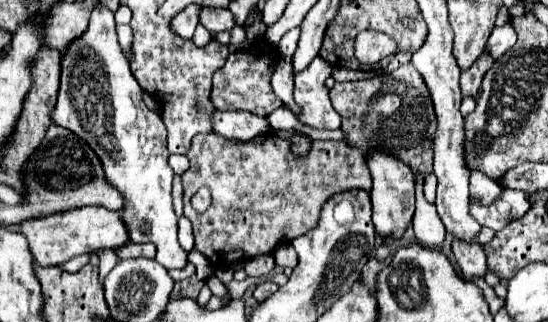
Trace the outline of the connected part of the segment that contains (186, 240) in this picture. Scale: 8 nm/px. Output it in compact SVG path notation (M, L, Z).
M181 216L179 218L179 244L189 254L193 250L193 234L191 234L191 222Z

